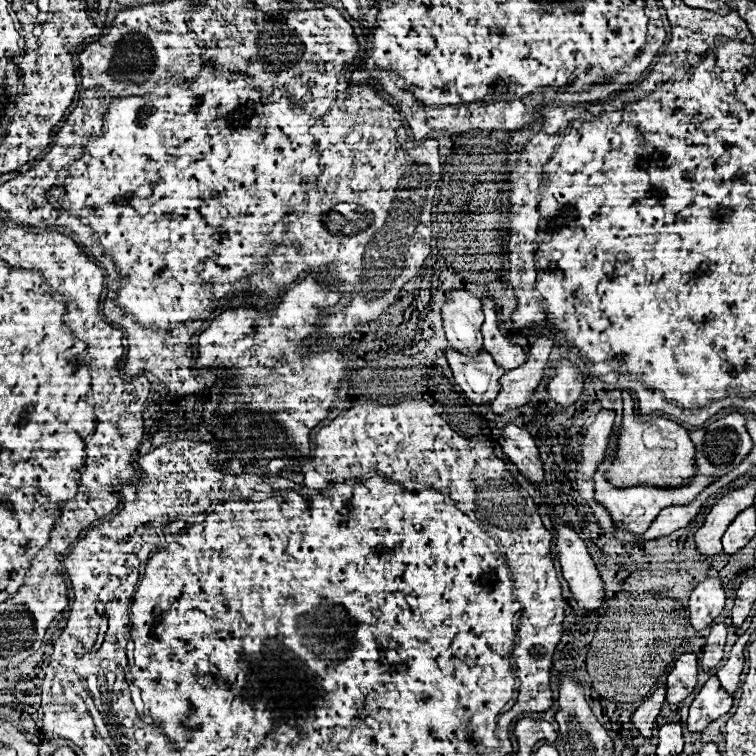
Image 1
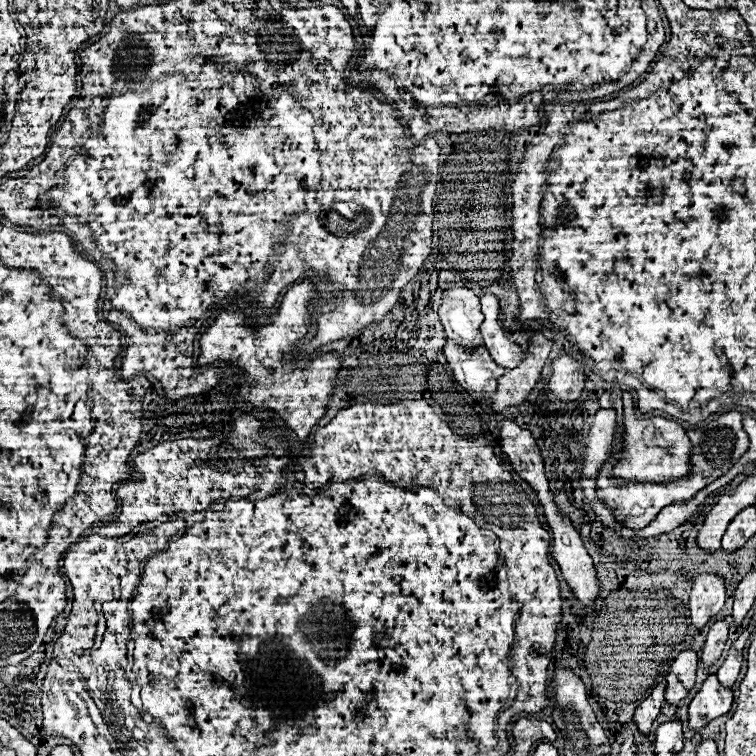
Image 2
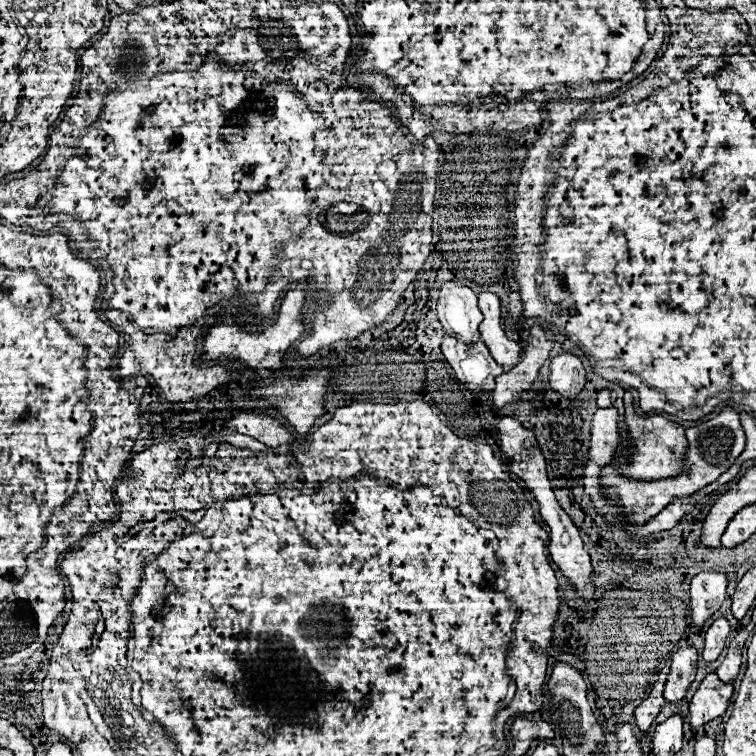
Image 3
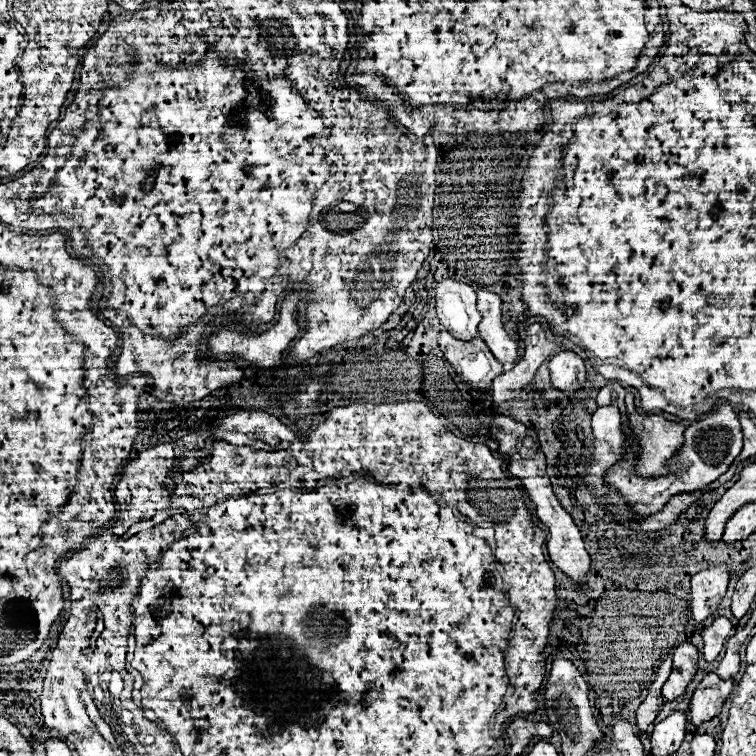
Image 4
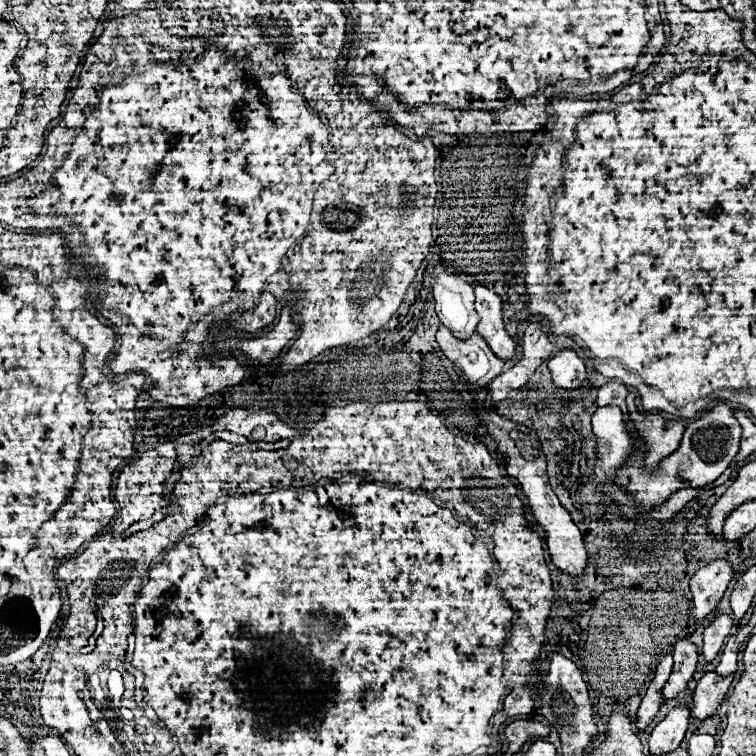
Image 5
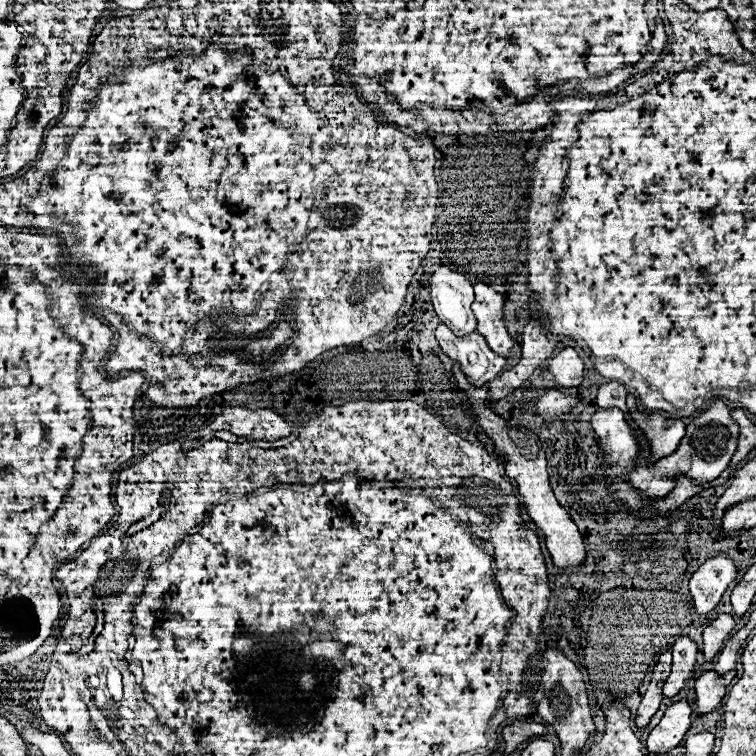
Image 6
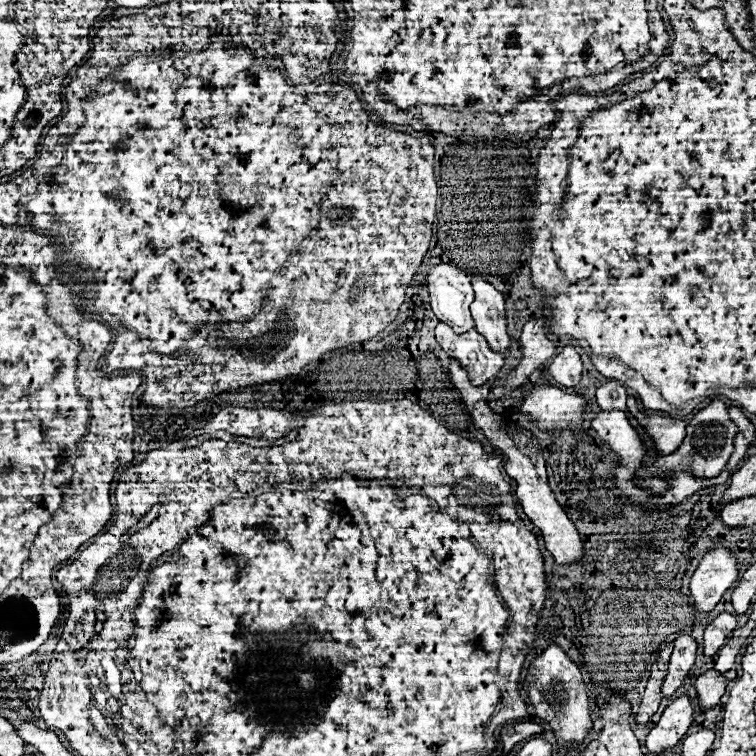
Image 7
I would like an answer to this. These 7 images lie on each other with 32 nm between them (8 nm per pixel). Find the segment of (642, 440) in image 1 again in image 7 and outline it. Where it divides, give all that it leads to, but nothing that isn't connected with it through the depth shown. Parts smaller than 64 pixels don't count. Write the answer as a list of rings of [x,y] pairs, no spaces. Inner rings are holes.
[[[634,396],[628,398],[628,410],[646,428],[646,432],[654,438],[656,450],[660,450],[662,454],[672,452],[674,448],[678,448],[678,444],[682,444],[684,430],[686,430],[686,422],[684,420],[662,418],[662,416],[656,416],[656,414],[646,416],[644,412],[638,410]]]

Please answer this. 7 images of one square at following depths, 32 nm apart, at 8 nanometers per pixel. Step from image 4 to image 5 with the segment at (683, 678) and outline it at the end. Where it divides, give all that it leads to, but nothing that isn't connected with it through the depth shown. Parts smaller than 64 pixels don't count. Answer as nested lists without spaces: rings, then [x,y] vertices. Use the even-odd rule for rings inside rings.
[[[678,640],[674,644],[674,668],[668,678],[668,682],[662,688],[664,698],[676,698],[686,684],[692,680],[692,674],[696,672],[696,662],[698,662],[698,648],[690,640]]]

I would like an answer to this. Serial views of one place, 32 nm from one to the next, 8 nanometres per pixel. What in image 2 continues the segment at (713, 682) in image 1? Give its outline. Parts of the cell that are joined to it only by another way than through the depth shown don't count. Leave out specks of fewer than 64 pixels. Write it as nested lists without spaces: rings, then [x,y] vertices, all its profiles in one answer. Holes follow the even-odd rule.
[[[710,674],[700,690],[696,692],[694,700],[690,702],[688,710],[688,724],[692,730],[698,730],[712,722],[714,718],[726,714],[732,706],[732,690],[722,686],[716,678],[716,674]]]

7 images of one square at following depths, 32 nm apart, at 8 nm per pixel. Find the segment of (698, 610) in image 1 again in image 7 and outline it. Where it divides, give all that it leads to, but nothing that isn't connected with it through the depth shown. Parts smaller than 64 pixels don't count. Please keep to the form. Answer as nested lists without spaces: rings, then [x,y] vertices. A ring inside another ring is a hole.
[[[716,538],[716,546],[702,554],[702,560],[692,574],[690,592],[698,610],[710,612],[724,592],[738,580],[738,562],[732,548],[724,546],[724,538]]]

